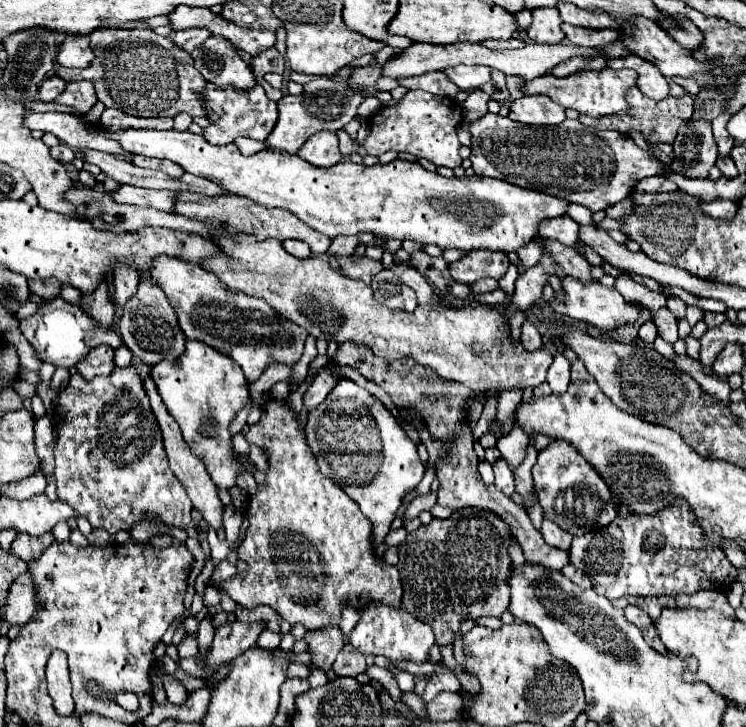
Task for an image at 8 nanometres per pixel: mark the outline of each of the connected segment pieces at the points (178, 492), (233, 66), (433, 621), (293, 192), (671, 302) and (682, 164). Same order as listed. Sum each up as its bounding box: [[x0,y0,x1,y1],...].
[[55,367,191,533],[191,35,257,89],[397,509,511,645],[105,129,567,251],[666,297,687,320],[671,119,717,179]]

